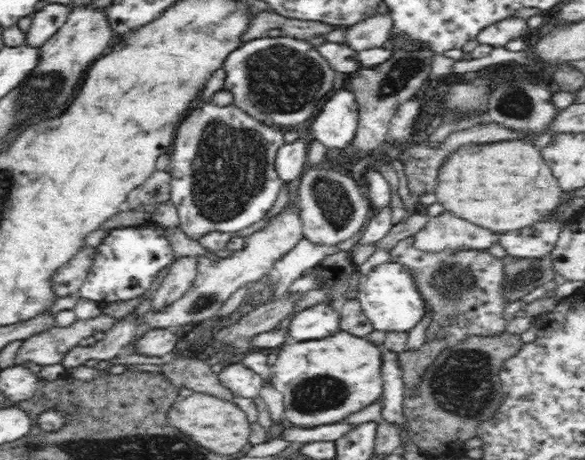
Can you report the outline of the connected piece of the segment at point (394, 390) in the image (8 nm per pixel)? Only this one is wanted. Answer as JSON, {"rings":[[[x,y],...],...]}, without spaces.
{"rings":[[[384,343],[376,345],[379,349],[382,363],[380,373],[383,381],[383,395],[381,397],[381,410],[379,413],[382,418],[396,421],[402,425],[403,403],[406,392],[404,383],[404,372],[398,356],[392,353]]]}

